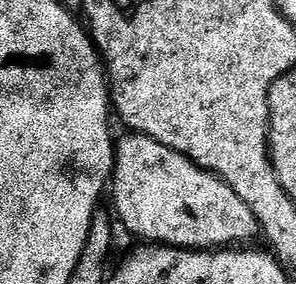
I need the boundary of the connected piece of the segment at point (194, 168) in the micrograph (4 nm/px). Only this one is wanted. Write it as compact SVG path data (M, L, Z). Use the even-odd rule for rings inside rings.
M128 132L127 137L118 138L115 146L115 172L113 174L113 189L115 185L115 209L114 216L117 218L118 224L123 225L138 240L143 243L154 243L156 245L172 245L175 249L222 249L224 247L243 247L256 236L260 236L261 230L259 221L253 215L253 211L249 211L249 207L245 203L245 199L241 199L241 195L237 195L237 191L233 191L233 187L229 187L229 183L225 183L216 173L211 173L207 169L201 168L196 161L190 161L185 155L181 155L177 151L173 151L169 147L165 147L165 143L157 143L157 139L146 137L140 133Z

